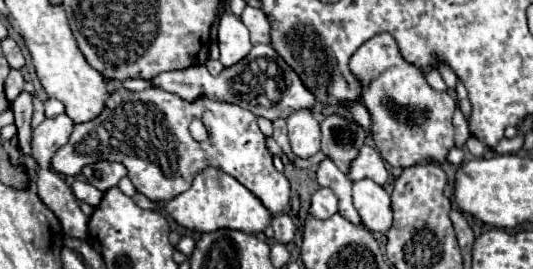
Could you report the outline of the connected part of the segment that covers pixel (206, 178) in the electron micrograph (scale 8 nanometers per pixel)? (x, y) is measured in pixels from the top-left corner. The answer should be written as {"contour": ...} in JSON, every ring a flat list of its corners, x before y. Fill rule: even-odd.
{"contour":[[213,166,199,172,187,192,169,200,167,212,175,218,179,226,193,232,213,232,219,228,231,228,231,230,257,234,263,232,273,220,273,214,263,206,263,202,251,190,247,190,233,176]]}

